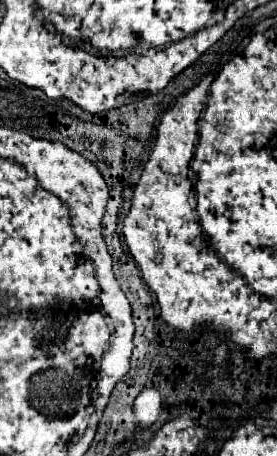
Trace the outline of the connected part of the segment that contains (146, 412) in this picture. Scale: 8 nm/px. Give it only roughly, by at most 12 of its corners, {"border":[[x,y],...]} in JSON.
{"border":[[146,388],[134,400],[134,414],[140,426],[156,422],[162,396]]}

